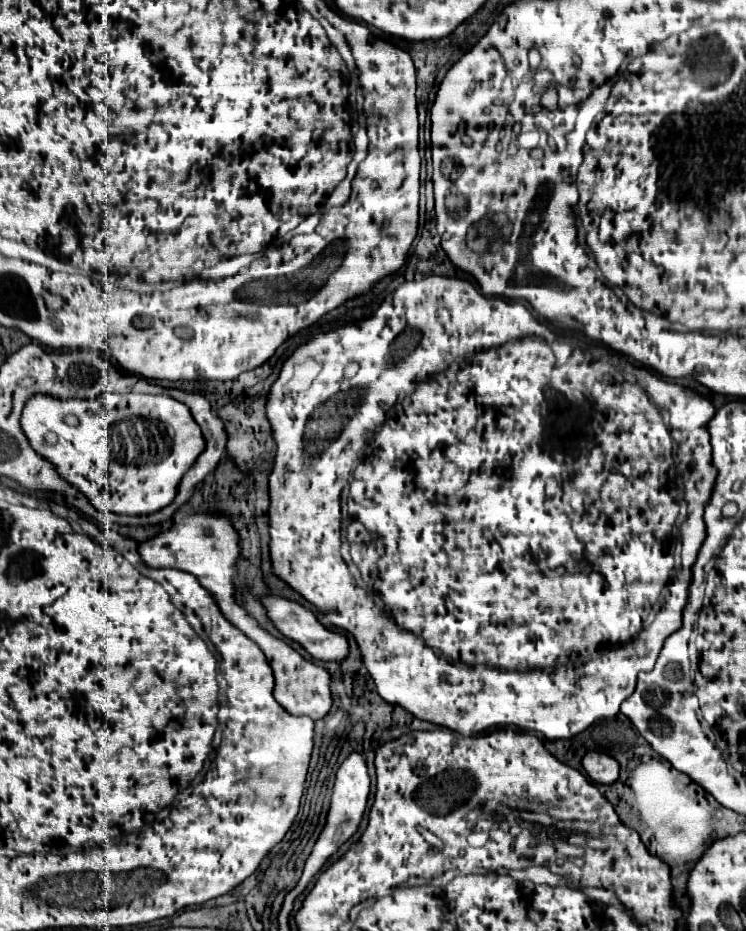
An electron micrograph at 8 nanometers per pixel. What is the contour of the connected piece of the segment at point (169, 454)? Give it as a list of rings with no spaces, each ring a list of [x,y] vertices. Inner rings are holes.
[[[107,392],[95,400],[49,398],[49,394],[41,394],[29,398],[27,406],[23,406],[21,426],[23,434],[27,434],[27,440],[31,442],[31,448],[35,448],[41,458],[47,458],[47,462],[59,470],[59,476],[87,496],[87,500],[103,514],[147,516],[163,510],[163,506],[169,506],[175,500],[183,474],[205,450],[205,438],[189,408],[165,394],[151,396]]]

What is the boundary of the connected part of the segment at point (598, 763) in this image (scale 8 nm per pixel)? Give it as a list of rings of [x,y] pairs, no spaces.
[[[587,752],[583,756],[583,768],[593,782],[613,784],[619,776],[619,762],[605,752]]]

